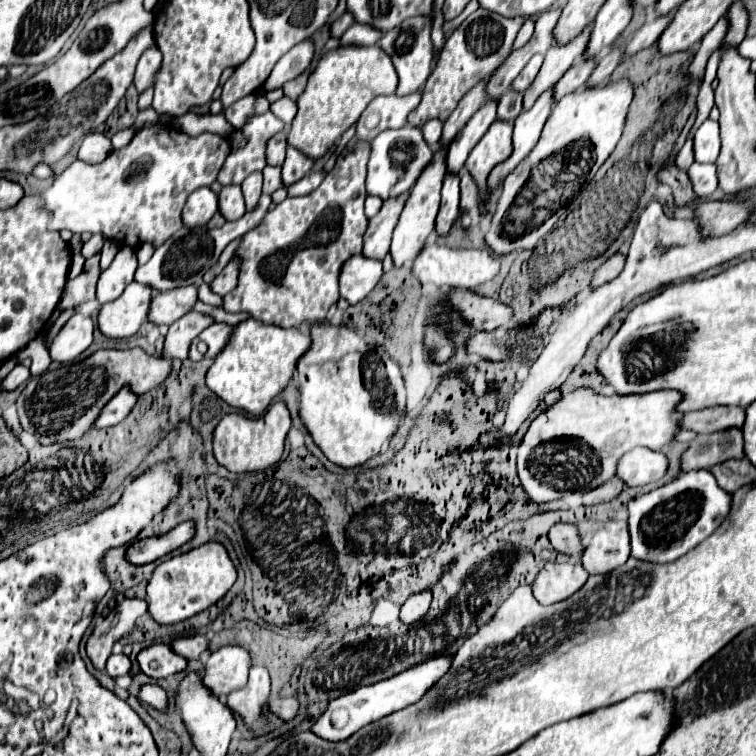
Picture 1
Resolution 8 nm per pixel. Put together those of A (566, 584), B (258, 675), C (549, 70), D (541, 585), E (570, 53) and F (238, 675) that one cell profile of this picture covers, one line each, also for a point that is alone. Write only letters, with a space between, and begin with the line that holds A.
A D
B
C E
F

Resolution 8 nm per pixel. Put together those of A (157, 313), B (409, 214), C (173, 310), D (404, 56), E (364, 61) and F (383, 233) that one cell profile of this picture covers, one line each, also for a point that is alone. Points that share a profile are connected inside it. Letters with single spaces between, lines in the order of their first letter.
A C
B
D
E
F

